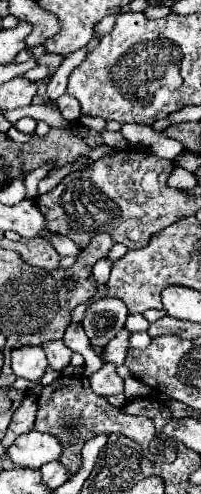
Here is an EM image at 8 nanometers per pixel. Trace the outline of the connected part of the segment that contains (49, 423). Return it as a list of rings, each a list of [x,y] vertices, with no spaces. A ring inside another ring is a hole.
[[[81,375],[81,377],[59,377],[57,381],[53,381],[51,385],[47,385],[43,389],[43,393],[39,397],[39,413],[37,413],[37,421],[35,421],[35,430],[47,431],[60,440],[63,451],[59,462],[71,473],[77,473],[77,469],[81,467],[83,443],[93,439],[99,433],[117,431],[117,433],[137,441],[143,447],[143,451],[149,451],[149,441],[156,438],[156,429],[153,427],[151,419],[121,413],[121,409],[109,405],[105,397],[95,395],[91,391],[89,379],[85,375]],[[67,427],[73,427],[73,433],[67,431]]]

